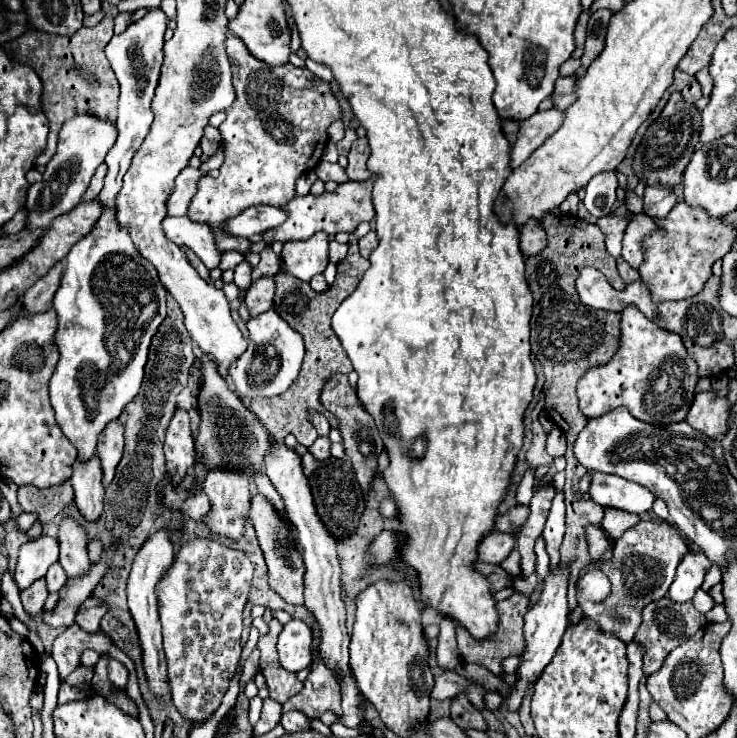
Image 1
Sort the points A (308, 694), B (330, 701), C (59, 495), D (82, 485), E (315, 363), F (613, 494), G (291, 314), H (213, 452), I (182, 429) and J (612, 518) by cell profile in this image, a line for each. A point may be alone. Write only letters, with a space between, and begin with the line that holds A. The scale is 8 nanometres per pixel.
A B
C
D
E G
F
H
I
J

